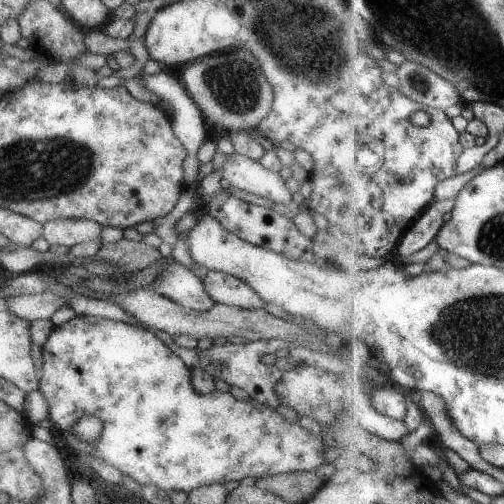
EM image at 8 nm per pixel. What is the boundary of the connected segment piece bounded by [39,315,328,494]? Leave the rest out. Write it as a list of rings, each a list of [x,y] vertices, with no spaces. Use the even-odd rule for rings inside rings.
[[[76,316],[72,320],[68,320],[68,322],[55,327],[48,340],[46,340],[46,344],[42,346],[42,356],[44,362],[42,370],[39,372],[39,392],[48,402],[49,420],[52,421],[54,427],[62,432],[68,448],[74,454],[79,454],[82,460],[84,460],[84,456],[86,458],[98,456],[98,458],[106,460],[108,464],[116,466],[121,474],[126,474],[126,476],[132,478],[140,485],[154,484],[158,488],[167,491],[168,494],[171,492],[189,493],[198,487],[224,484],[224,482],[230,481],[240,482],[248,477],[260,479],[266,478],[266,476],[276,476],[294,471],[315,471],[326,463],[324,450],[326,450],[328,441],[322,441],[315,435],[310,434],[308,430],[300,426],[299,422],[290,422],[282,414],[278,414],[275,409],[266,407],[253,399],[238,400],[231,393],[220,390],[216,390],[213,394],[201,394],[196,391],[191,380],[192,369],[188,368],[182,361],[182,358],[176,356],[164,342],[161,342],[150,330],[146,330],[142,326],[134,326],[134,324],[108,320],[98,316]],[[82,416],[96,416],[96,418],[102,420],[102,434],[100,434],[100,438],[96,442],[78,440],[78,436],[74,436],[70,432],[72,424],[76,424],[78,418],[82,418]]]

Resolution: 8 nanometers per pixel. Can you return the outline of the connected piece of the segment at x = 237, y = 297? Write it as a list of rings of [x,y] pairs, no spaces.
[[[208,270],[203,284],[214,303],[242,309],[265,309],[264,300],[246,282],[230,274]]]

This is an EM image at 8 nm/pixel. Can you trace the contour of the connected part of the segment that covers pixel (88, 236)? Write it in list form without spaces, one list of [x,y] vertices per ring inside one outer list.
[[[58,218],[43,225],[42,237],[51,245],[69,249],[88,240],[100,240],[102,226],[92,220]]]

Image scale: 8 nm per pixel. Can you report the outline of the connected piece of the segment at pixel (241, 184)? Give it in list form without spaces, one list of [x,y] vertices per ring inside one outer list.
[[[233,153],[224,160],[222,178],[227,180],[232,188],[237,188],[274,203],[291,204],[292,192],[286,187],[286,182],[279,172],[272,172],[262,167],[259,161]]]

